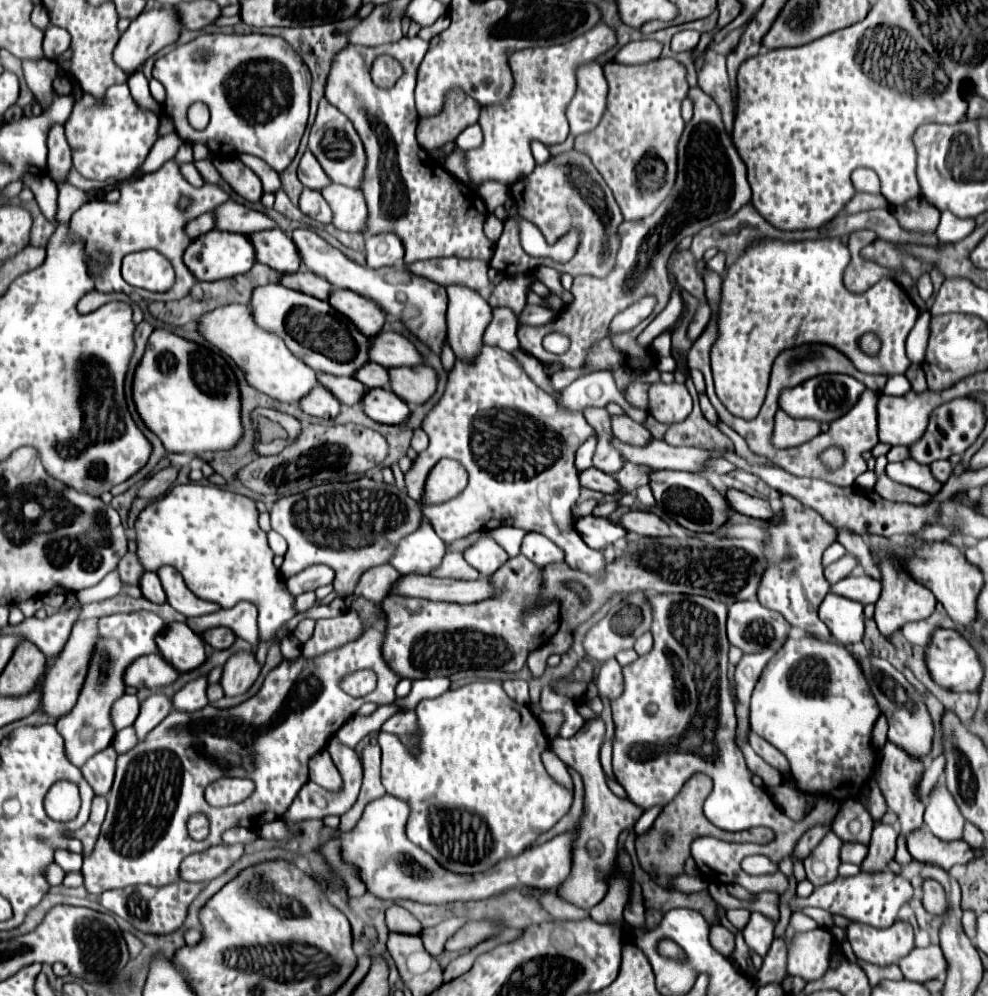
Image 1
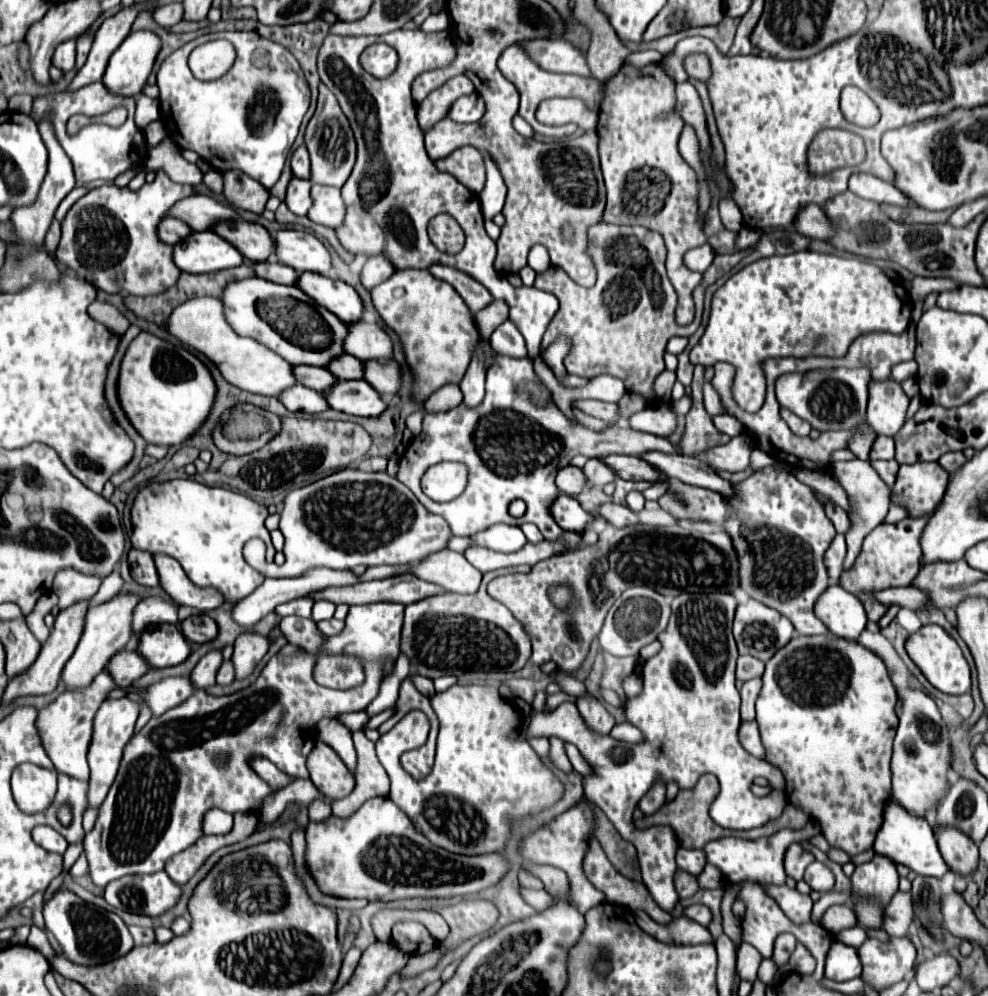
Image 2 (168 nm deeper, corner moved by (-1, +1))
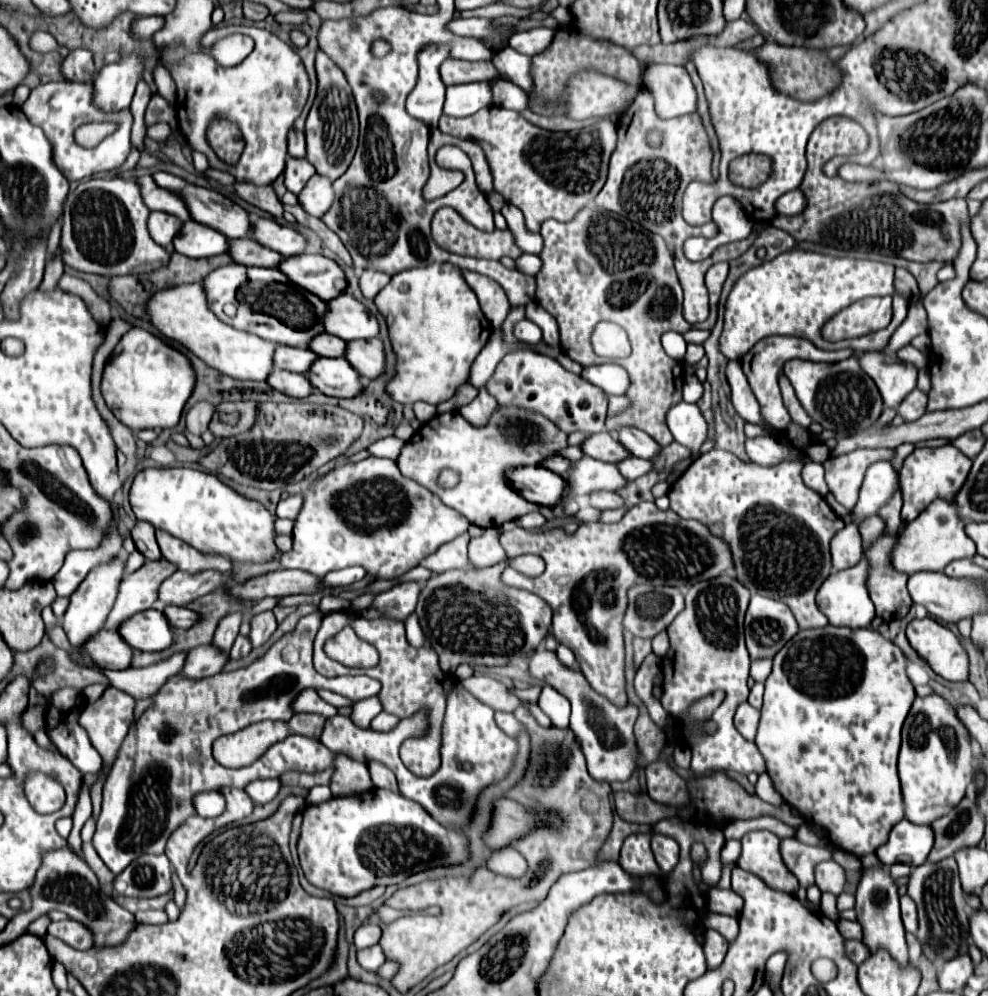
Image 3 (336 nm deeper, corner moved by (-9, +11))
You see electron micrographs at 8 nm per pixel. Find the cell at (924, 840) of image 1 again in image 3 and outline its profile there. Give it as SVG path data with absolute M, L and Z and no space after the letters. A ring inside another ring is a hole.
M902 819L890 831L888 843L876 849L876 857L886 867L894 863L906 863L906 865L916 867L926 861L932 841L934 841L934 833L930 831L930 827L912 825L908 823L908 819Z

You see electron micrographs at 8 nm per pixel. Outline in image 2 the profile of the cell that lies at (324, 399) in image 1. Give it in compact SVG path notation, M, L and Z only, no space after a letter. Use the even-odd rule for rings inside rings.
M294 385L294 389L286 389L286 393L282 393L282 397L278 397L278 399L292 413L304 411L304 413L316 415L316 413L330 409L330 405L322 393L314 393L312 389L306 389L304 385Z

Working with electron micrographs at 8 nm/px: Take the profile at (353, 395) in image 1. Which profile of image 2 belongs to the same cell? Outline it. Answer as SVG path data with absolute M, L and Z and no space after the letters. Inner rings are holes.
M296 365L296 377L300 385L318 393L328 393L338 383L338 379L328 369L318 369L312 365Z

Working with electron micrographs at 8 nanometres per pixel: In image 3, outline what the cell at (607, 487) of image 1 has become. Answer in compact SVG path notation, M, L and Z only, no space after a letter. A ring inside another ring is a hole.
M554 455L554 457L548 457L548 461L544 459L542 461L542 467L546 467L546 469L550 469L550 471L556 471L556 475L566 475L566 471L570 469L570 461L568 459L564 459L564 457L560 457L560 455Z

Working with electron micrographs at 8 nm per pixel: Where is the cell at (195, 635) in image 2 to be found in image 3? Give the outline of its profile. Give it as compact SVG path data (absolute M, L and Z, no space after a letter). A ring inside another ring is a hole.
M170 605L170 607L164 609L164 615L174 629L188 629L190 625L194 625L198 621L198 615L190 609L186 609L186 607Z

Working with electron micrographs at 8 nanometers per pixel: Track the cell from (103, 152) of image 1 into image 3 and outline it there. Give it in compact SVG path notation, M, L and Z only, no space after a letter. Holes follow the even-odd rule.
M60 81L60 83L38 85L36 89L30 91L30 97L22 105L22 111L30 123L34 123L36 127L40 127L46 133L48 141L52 143L52 161L66 175L68 181L80 181L80 179L92 177L94 173L100 173L100 171L112 171L112 169L120 167L130 153L130 147L132 147L130 145L130 127L132 127L130 109L118 111L118 113L98 111L98 107L94 107L94 103L92 103L92 85L90 83L84 85L84 83ZM92 121L110 121L110 123L116 123L118 129L112 135L108 135L94 149L84 149L84 147L76 145L74 131L80 125L86 125Z

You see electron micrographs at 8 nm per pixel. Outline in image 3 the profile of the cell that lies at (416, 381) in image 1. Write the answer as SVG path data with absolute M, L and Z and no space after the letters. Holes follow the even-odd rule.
M378 337L348 341L344 359L358 371L362 379L374 379L384 371L382 341Z

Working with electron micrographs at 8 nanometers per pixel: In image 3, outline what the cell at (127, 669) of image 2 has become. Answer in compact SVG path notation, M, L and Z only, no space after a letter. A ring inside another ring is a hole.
M96 631L84 645L84 653L102 669L128 669L132 661L132 649L118 635L118 631Z

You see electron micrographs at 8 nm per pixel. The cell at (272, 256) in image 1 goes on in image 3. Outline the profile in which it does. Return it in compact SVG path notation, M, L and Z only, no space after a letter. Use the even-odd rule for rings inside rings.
M162 171L154 173L152 177L154 177L154 181L156 181L158 187L176 193L176 195L186 203L186 209L190 211L190 217L192 217L196 223L202 223L202 225L206 225L206 227L214 227L216 231L220 231L220 233L222 233L224 237L228 237L228 239L246 237L246 235L250 233L252 225L250 225L248 213L246 213L240 205L236 205L234 201L230 201L228 197L220 195L218 191L206 189L206 187L198 187L198 185L192 185L192 183L188 183L188 181L180 179L180 177L176 177L176 175L162 173Z

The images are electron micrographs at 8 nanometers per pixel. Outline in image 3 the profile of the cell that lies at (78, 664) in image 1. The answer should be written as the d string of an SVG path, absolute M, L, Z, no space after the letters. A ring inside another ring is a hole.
M166 559L146 561L138 571L128 573L120 583L118 599L106 619L106 629L118 629L122 621L138 611L150 609L158 599L158 587L168 579L178 567Z

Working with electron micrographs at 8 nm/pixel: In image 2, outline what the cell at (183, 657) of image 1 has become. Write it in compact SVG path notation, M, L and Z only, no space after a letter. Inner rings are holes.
M156 625L148 629L142 633L142 645L138 651L150 661L152 667L180 665L192 653L190 641L184 637L178 625Z

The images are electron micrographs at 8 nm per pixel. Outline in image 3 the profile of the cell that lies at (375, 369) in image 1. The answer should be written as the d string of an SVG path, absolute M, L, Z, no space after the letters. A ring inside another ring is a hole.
M322 333L322 335L316 335L310 343L308 343L308 349L314 351L316 355L320 357L344 357L344 349L346 349L346 343L334 335L328 335L328 333Z

